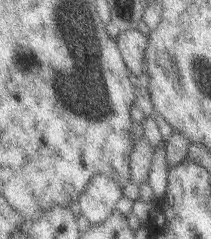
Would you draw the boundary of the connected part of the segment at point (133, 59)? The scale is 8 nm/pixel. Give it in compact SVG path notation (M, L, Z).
M129 29L124 33L118 33L116 38L117 50L121 54L121 60L123 60L128 73L140 79L144 66L145 35L136 29Z

